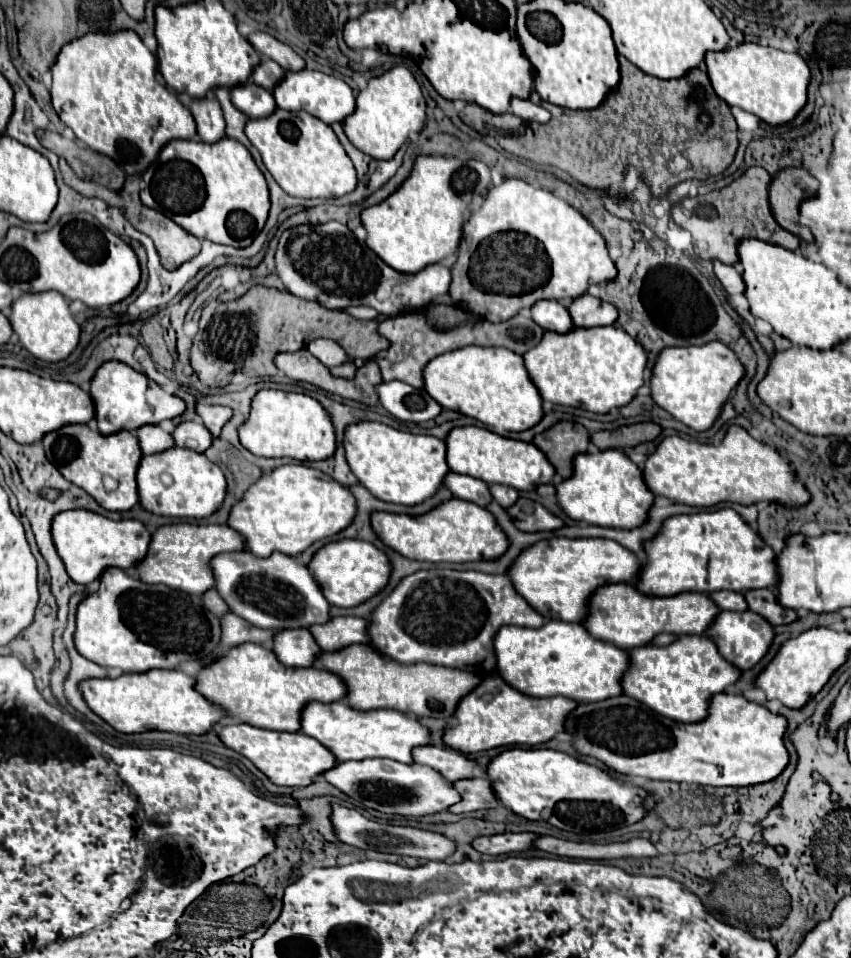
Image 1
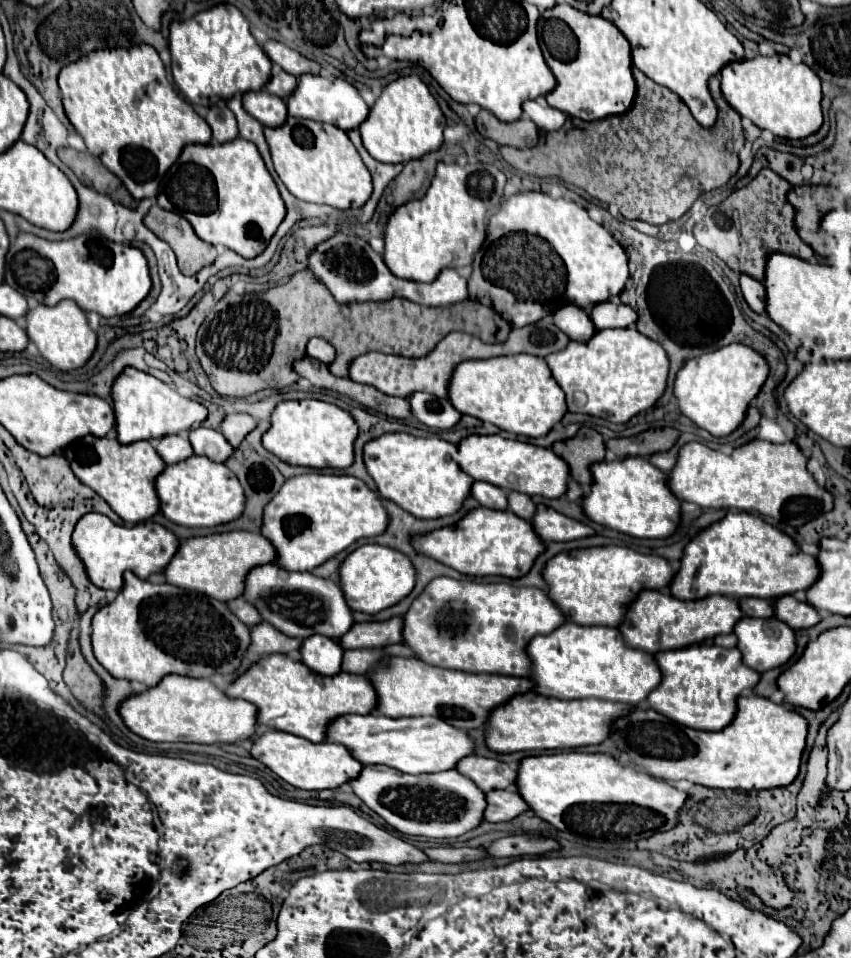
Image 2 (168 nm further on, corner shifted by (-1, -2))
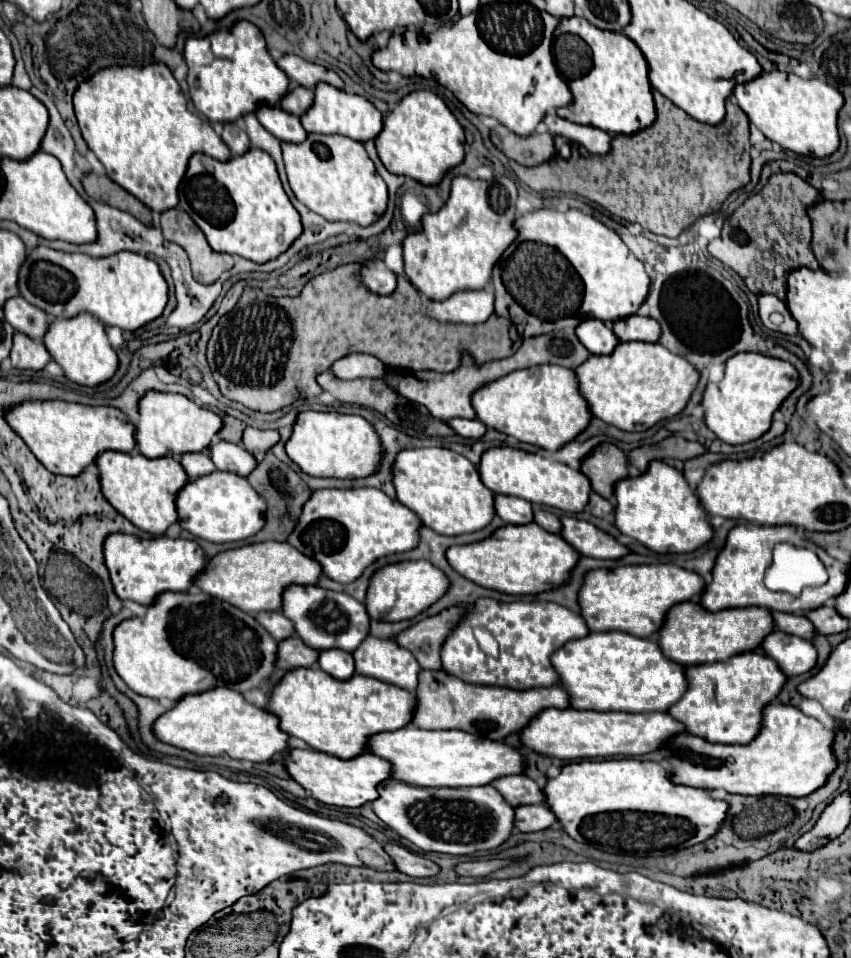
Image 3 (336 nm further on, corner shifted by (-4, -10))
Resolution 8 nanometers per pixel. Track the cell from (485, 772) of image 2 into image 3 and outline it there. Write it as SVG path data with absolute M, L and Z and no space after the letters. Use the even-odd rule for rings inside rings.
M510 775L506 779L496 779L492 783L512 807L520 805L540 805L544 803L544 791L526 775Z

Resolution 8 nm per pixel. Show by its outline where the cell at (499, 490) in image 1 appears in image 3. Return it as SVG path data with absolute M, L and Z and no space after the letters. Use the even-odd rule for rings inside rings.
M536 509L536 511L534 511L534 521L536 521L540 527L544 527L546 531L550 531L550 533L560 533L560 529L562 529L560 517L554 515L554 513L550 513L550 511Z

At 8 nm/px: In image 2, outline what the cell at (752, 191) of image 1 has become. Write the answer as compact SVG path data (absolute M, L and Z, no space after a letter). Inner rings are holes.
M761 169L759 175L743 189L733 191L717 207L709 207L707 215L693 227L697 243L713 251L735 273L745 273L763 281L765 259L769 253L787 253L799 259L811 259L813 249L801 241L793 227L793 207L785 195L791 185L771 169Z

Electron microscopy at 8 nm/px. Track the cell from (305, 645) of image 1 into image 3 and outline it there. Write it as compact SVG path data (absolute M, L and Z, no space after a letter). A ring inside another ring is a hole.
M326 649L320 651L320 659L318 659L318 667L322 671L326 671L328 675L346 681L354 675L354 659L350 653L342 651L342 649Z

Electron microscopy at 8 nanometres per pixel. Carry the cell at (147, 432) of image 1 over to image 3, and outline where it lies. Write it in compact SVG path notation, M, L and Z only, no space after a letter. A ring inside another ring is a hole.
M202 451L202 453L186 453L186 455L180 457L180 463L182 463L182 467L186 469L186 473L190 475L192 481L216 471L216 467L214 467L208 451Z

